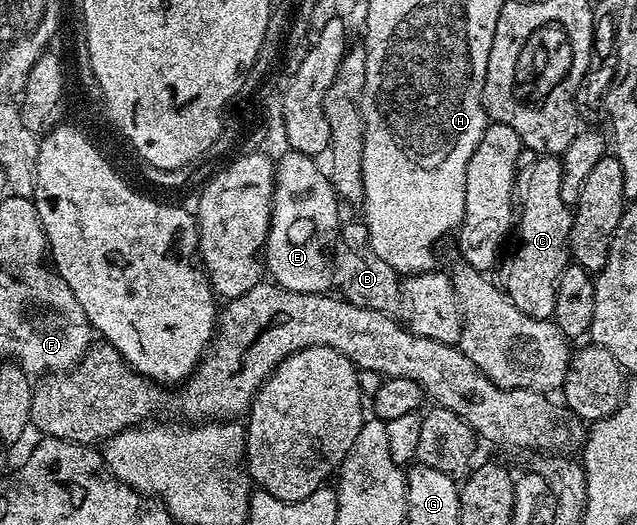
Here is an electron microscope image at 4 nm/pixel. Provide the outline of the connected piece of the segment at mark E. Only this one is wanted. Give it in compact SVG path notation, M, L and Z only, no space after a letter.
M286 150L282 157L277 157L274 169L274 201L266 235L264 268L273 283L293 292L329 293L336 284L332 249L340 232L340 201L329 175L318 169L318 163L313 156Z

